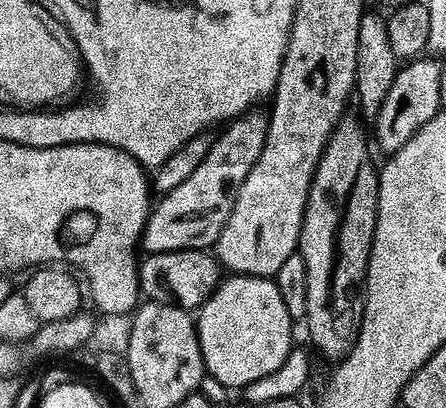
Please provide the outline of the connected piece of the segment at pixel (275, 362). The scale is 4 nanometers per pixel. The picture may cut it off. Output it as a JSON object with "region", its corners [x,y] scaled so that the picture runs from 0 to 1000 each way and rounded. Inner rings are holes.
{"region":[[[520,672],[504,679],[484,713],[448,748],[435,787],[460,909],[513,951],[543,951],[552,941],[570,941],[570,931],[585,922],[605,922],[605,912],[626,902],[632,882],[641,882],[659,853],[659,782],[650,765],[641,765],[641,735],[632,735],[632,716],[623,716],[610,681],[581,681],[567,672]]]}

